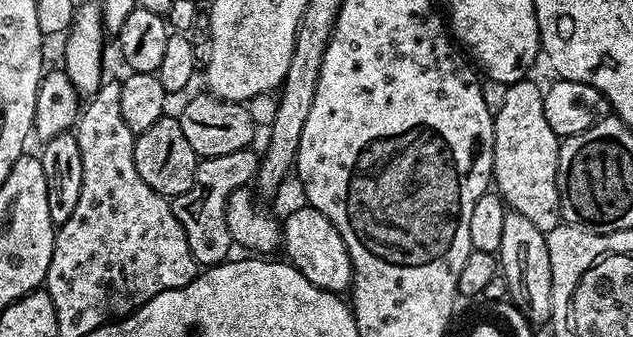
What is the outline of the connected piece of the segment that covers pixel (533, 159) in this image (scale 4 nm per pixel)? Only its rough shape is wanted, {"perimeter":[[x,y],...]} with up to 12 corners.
{"perimeter":[[508,85],[493,185],[536,228],[563,225],[560,139],[542,91]]}

